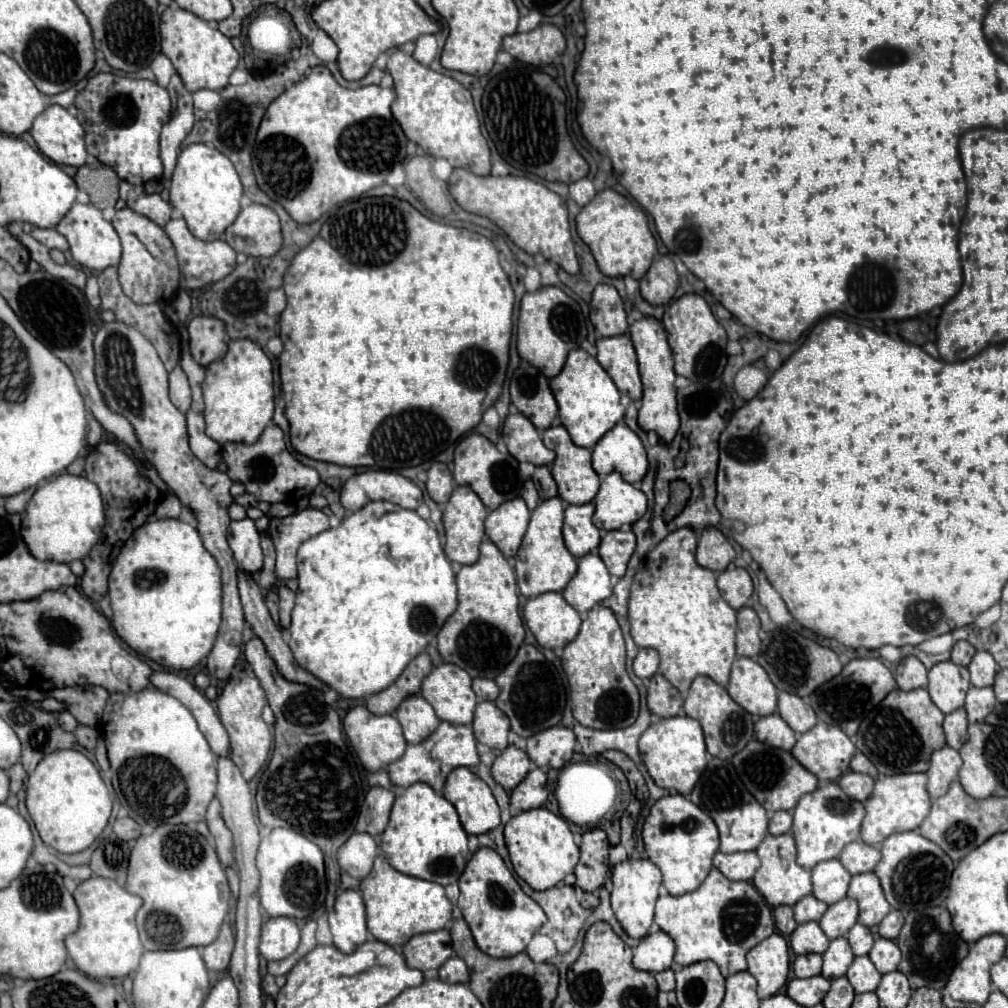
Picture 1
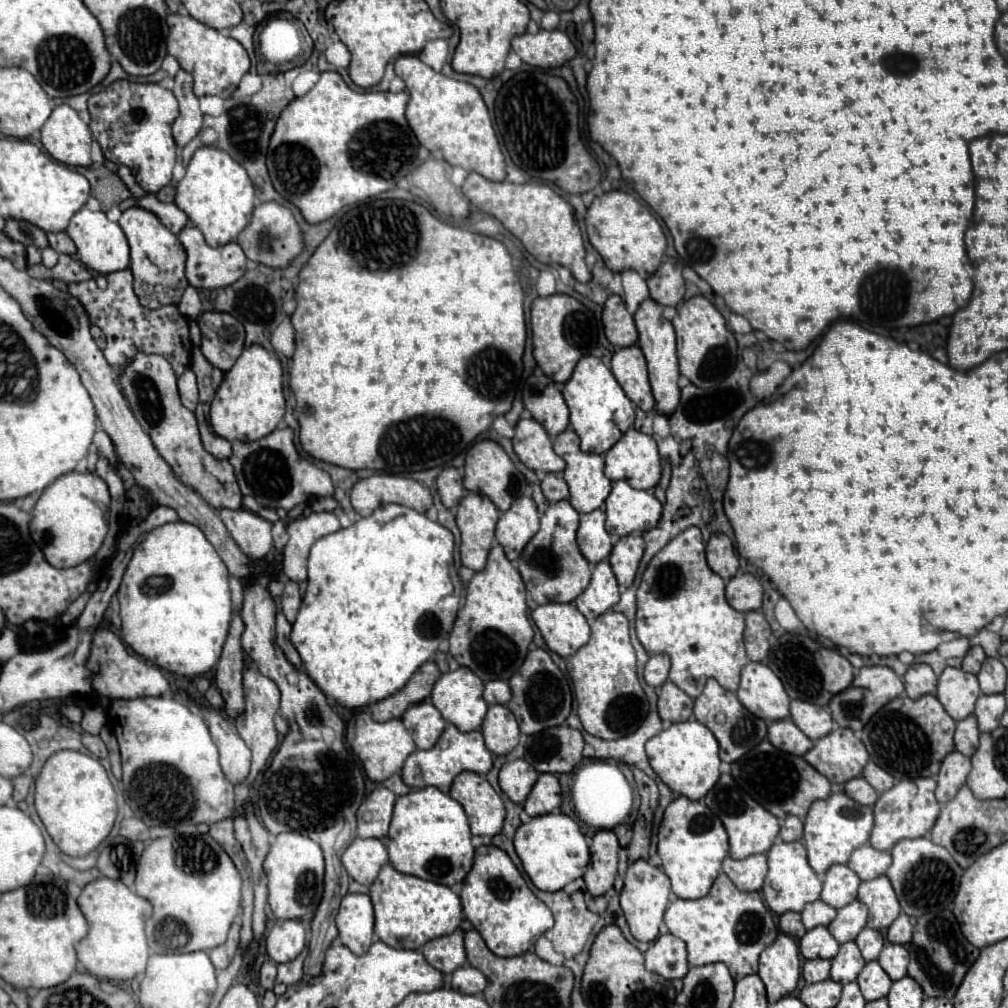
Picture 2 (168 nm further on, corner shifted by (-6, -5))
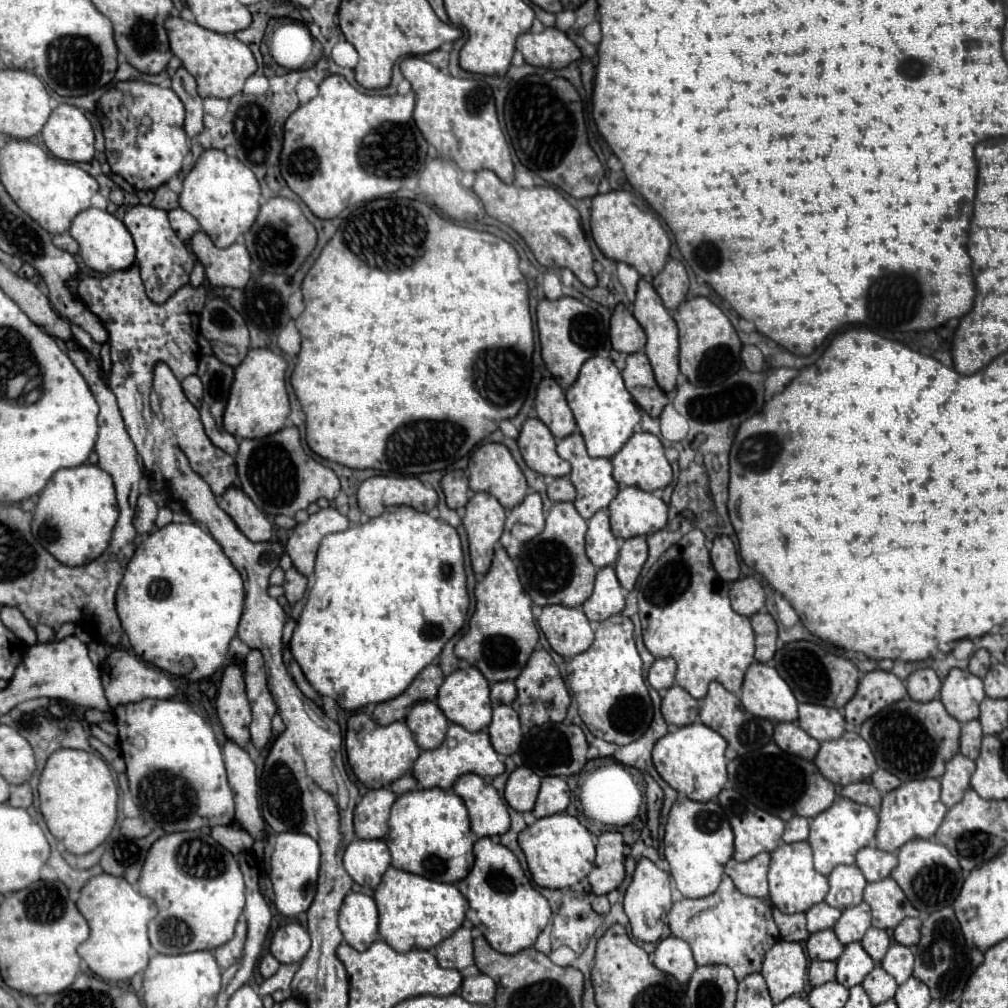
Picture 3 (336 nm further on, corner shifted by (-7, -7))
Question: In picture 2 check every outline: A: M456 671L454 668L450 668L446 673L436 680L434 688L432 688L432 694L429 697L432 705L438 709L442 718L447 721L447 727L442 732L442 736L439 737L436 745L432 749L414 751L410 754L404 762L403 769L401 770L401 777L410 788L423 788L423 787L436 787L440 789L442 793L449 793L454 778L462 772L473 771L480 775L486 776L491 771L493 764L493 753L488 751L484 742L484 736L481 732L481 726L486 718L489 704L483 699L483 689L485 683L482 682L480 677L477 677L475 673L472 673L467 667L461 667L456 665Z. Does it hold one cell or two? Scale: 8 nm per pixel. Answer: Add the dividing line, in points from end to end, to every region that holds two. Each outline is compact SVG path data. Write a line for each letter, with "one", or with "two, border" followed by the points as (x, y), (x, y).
A: two, border (447, 724), (451, 723), (463, 731), (475, 728), (480, 730)

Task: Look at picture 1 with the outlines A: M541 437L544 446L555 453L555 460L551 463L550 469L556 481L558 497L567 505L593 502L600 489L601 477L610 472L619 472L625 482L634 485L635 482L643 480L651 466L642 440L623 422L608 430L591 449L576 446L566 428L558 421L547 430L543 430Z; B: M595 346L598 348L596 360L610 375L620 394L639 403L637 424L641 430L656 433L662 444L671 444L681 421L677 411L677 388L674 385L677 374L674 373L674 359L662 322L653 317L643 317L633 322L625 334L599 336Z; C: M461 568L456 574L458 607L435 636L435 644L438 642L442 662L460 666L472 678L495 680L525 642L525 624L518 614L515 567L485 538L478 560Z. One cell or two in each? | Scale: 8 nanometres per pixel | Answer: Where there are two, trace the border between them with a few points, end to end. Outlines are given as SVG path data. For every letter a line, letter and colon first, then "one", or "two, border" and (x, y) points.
A: two, border (591, 449), (591, 465), (600, 477)
B: two, border (628, 332), (636, 355), (638, 374), (642, 384), (642, 395), (639, 402)
C: one

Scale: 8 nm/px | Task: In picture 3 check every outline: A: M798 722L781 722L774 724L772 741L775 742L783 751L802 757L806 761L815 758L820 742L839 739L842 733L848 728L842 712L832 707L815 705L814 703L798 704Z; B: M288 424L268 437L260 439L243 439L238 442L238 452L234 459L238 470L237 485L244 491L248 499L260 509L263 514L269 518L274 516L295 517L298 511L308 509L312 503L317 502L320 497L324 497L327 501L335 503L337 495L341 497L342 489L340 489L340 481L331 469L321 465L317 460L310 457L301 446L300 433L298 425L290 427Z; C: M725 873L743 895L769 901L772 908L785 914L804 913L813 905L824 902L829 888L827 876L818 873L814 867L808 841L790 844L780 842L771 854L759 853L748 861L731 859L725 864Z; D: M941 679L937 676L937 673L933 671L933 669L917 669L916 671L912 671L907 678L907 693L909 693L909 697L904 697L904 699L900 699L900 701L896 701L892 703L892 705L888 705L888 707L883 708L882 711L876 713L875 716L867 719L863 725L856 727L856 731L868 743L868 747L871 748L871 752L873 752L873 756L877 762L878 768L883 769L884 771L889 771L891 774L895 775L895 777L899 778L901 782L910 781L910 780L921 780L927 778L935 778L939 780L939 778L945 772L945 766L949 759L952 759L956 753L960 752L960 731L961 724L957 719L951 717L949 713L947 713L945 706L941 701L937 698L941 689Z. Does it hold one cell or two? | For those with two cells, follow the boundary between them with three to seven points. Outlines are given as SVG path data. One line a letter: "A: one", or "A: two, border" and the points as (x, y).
A: two, border (798, 722), (810, 736), (819, 742)
B: one
C: two, border (770, 854), (767, 868), (768, 900)
D: two, border (908, 697), (919, 701), (936, 698)

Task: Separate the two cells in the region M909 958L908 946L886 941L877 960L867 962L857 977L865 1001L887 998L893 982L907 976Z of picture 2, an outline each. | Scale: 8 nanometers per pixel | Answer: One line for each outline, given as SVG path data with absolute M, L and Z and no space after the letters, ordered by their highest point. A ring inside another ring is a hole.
M886 941L877 960L880 967L888 973L892 982L894 982L907 976L909 958L908 946Z
M878 960L867 962L857 977L858 986L865 1001L887 998L888 992L893 984L892 979L882 967Z

